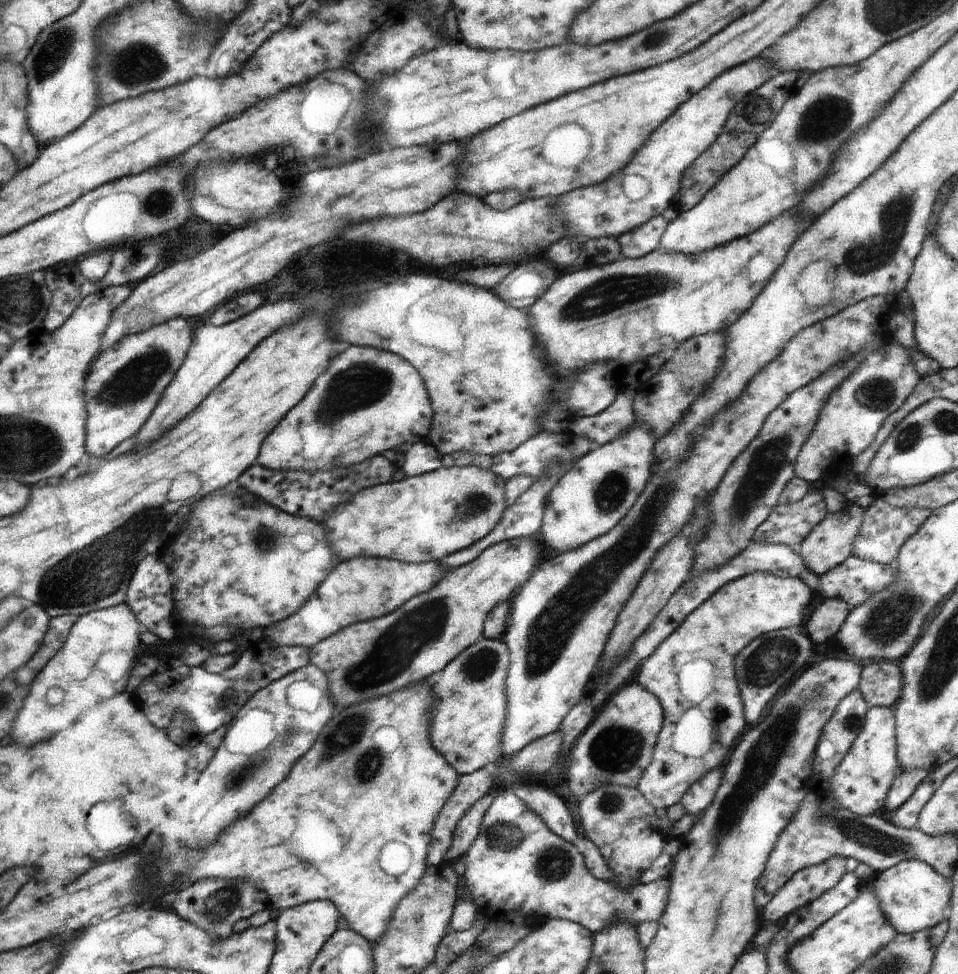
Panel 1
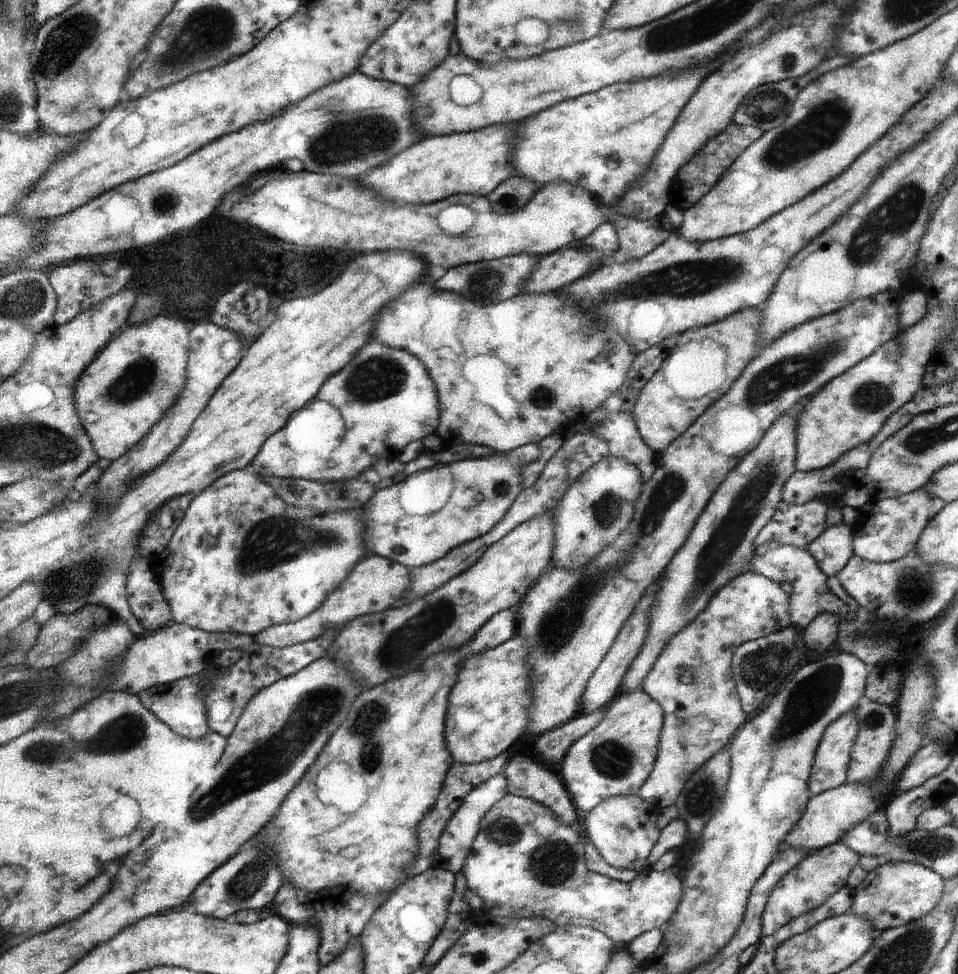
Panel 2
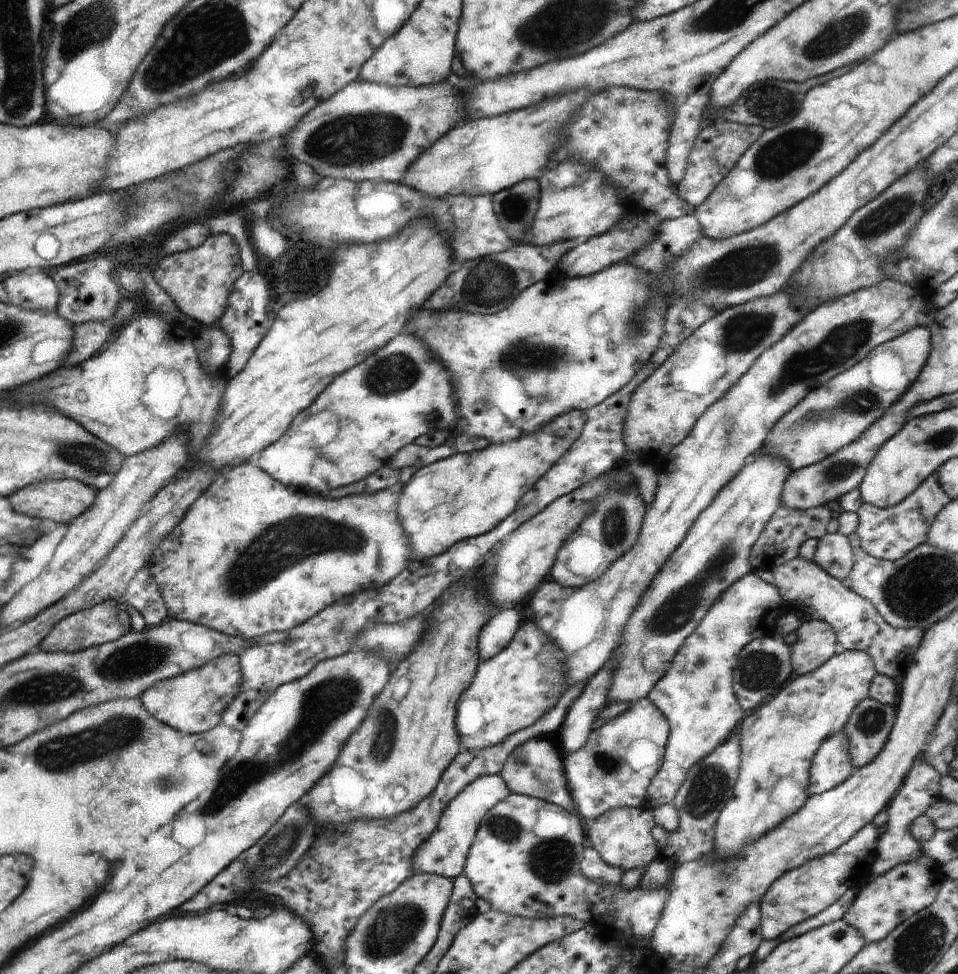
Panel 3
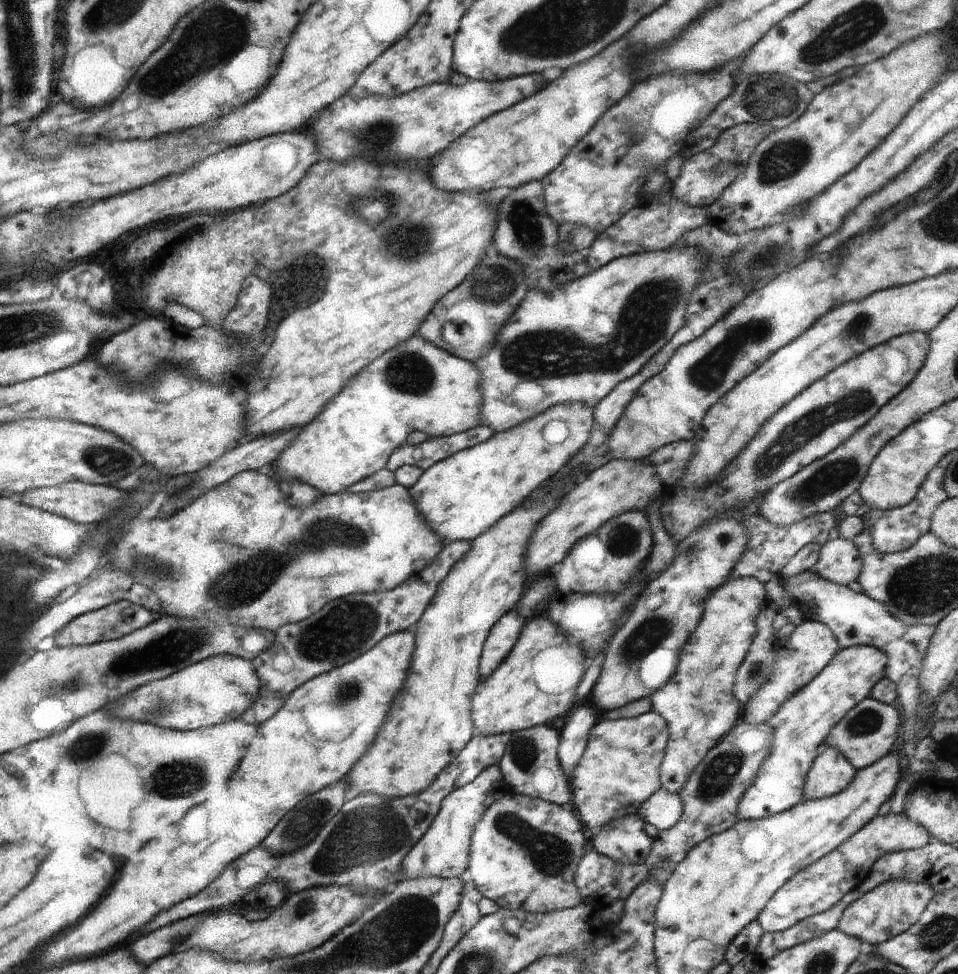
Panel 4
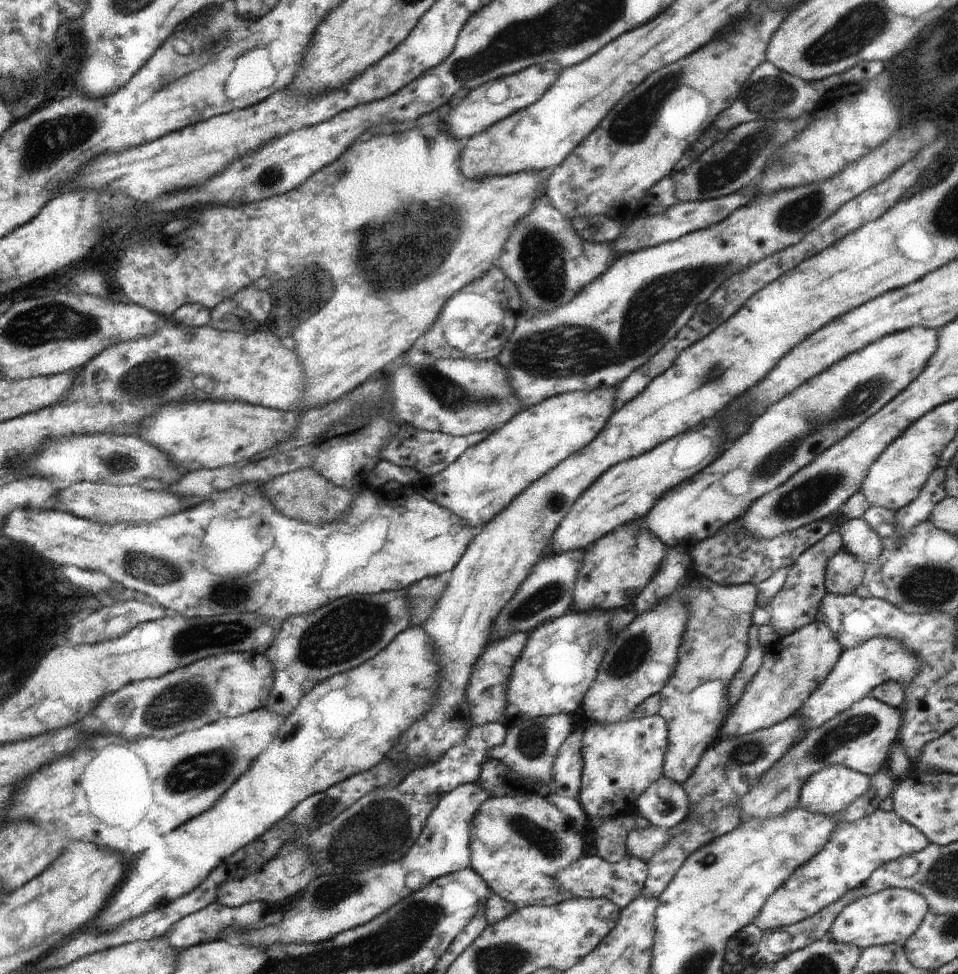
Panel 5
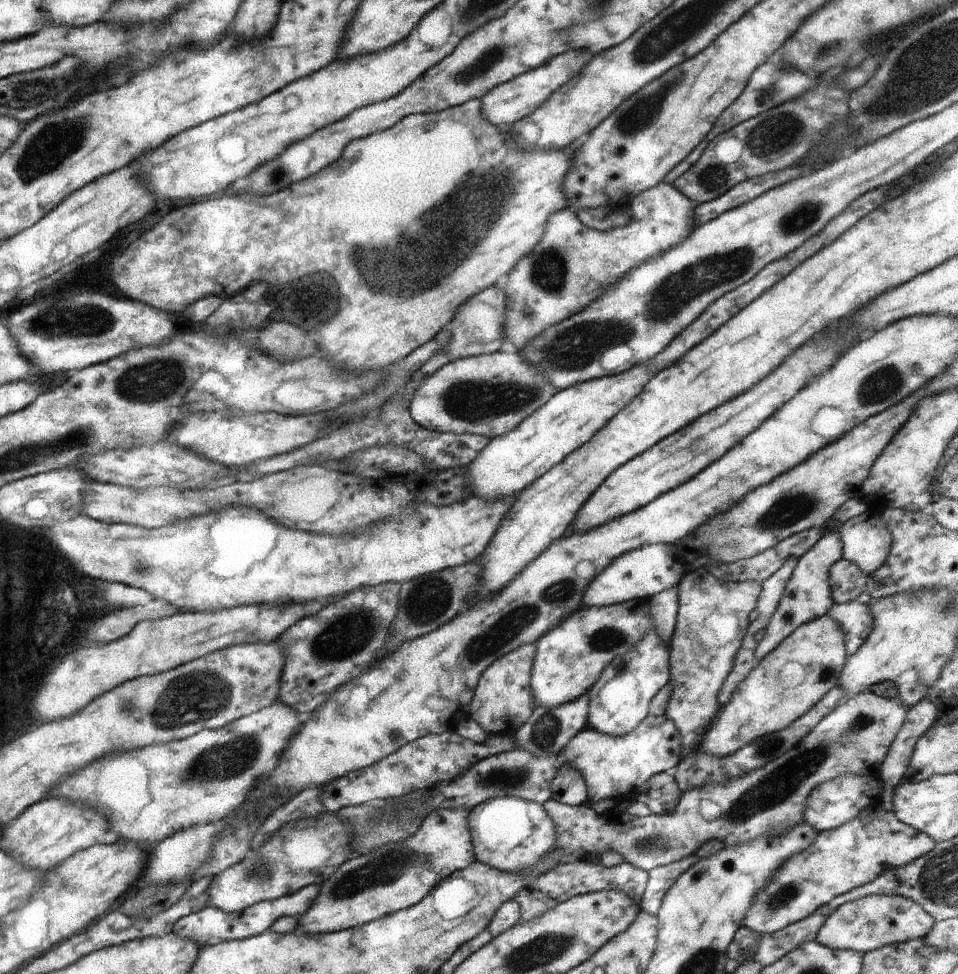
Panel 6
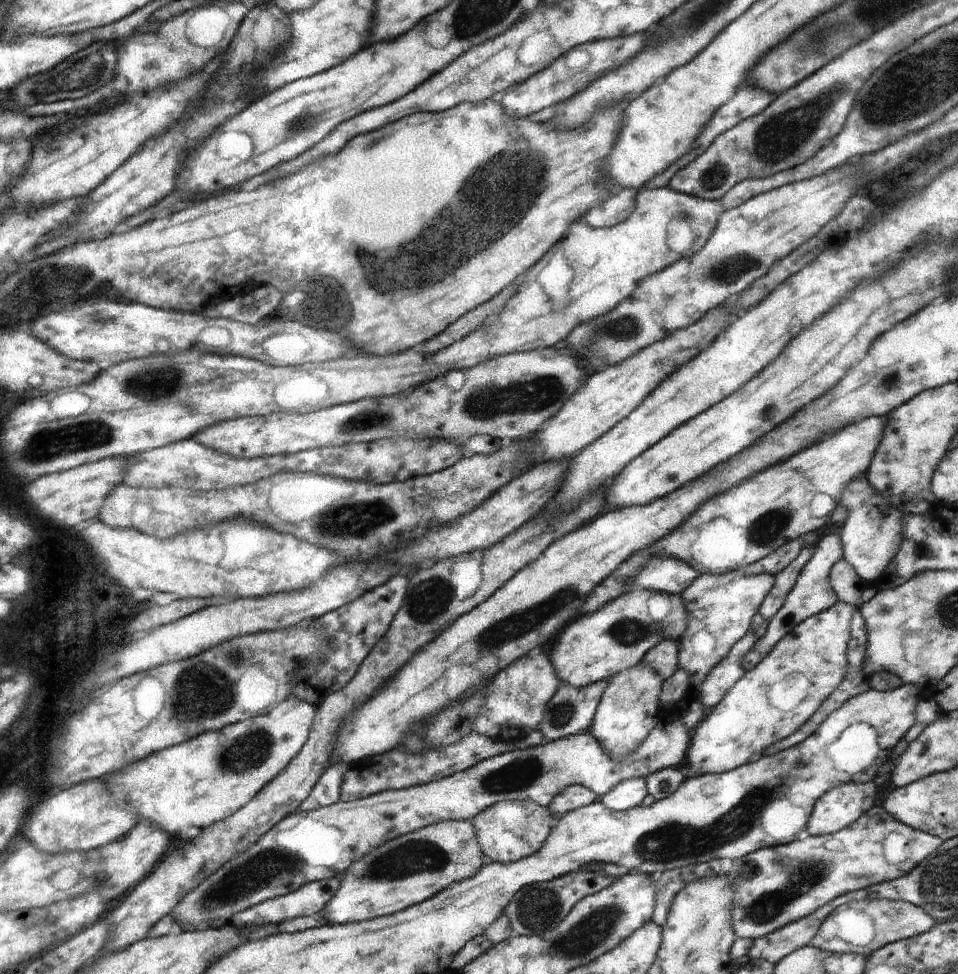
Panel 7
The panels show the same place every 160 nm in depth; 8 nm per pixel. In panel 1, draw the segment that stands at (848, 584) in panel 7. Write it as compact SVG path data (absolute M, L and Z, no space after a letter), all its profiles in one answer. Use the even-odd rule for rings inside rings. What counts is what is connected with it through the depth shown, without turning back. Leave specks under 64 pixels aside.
M847 503L847 506L840 511L833 514L827 513L824 520L814 527L814 530L803 540L799 550L810 572L823 575L853 554L853 542L860 530L863 512L864 509L858 505Z

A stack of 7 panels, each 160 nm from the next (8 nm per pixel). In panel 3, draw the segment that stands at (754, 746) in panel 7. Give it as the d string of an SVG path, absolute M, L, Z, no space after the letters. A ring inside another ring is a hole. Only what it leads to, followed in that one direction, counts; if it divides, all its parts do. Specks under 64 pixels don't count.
M825 621L804 622L796 631L798 641L791 646L794 675L816 671L835 656L837 635Z

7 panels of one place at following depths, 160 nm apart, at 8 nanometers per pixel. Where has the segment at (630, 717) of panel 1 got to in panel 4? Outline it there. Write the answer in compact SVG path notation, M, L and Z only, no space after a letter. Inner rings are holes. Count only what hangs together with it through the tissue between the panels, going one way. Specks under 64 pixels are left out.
M652 710L632 718L605 719L594 725L588 736L586 750L570 778L574 811L585 826L596 831L614 818L620 818L626 814L637 814L642 804L660 789L659 768L668 739L669 730L666 721Z

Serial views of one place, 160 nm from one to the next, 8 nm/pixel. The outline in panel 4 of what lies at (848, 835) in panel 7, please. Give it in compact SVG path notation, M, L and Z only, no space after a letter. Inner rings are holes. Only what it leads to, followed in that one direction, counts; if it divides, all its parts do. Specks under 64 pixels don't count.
M890 812L886 816L876 815L838 848L796 872L768 900L757 920L765 933L784 932L801 920L832 908L842 896L867 879L873 864L881 855L926 847L928 842L930 834L926 828L905 814L895 815Z

